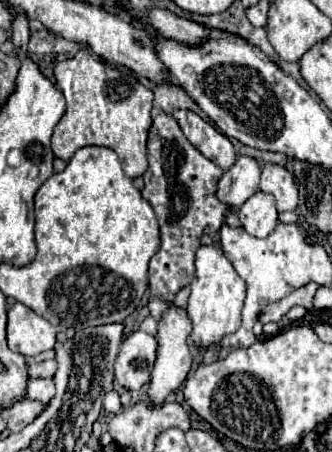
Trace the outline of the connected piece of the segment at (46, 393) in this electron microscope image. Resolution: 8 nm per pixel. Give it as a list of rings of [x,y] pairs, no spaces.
[[[30,379],[28,381],[28,399],[48,403],[54,397],[54,379]]]

